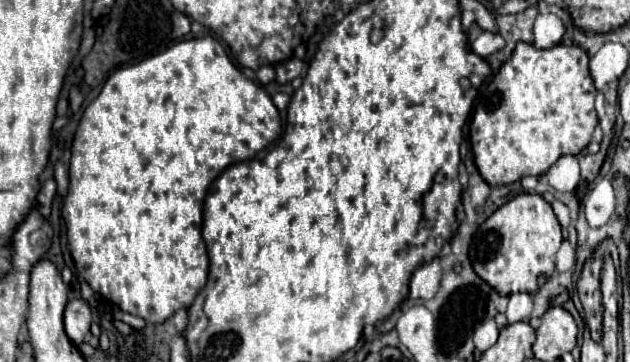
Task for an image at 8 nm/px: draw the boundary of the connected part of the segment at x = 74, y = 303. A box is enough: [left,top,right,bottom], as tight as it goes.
[65,300,91,346]

